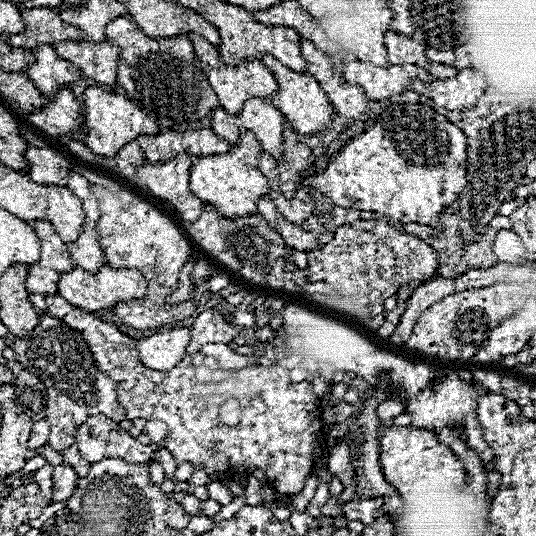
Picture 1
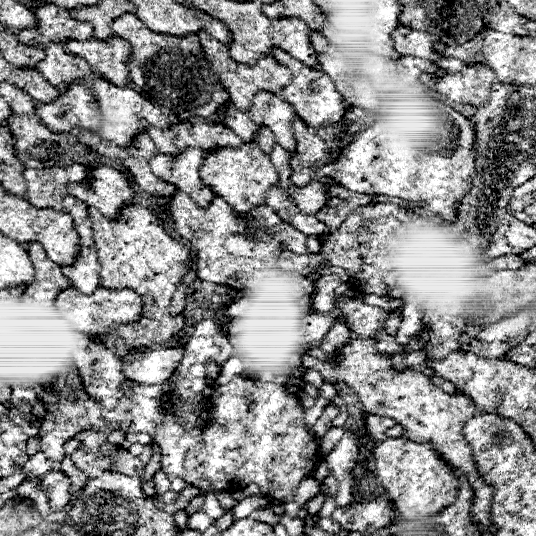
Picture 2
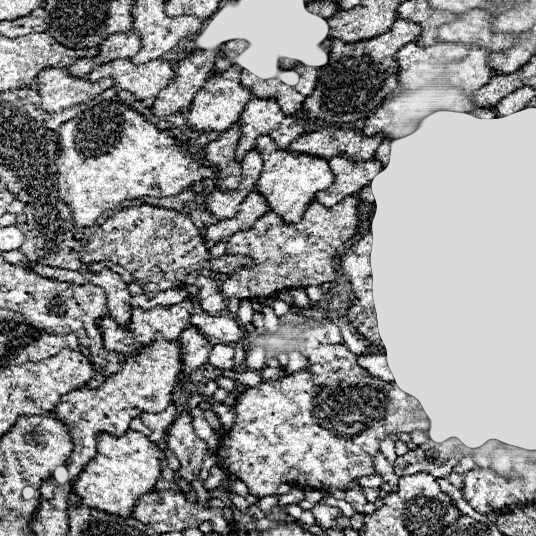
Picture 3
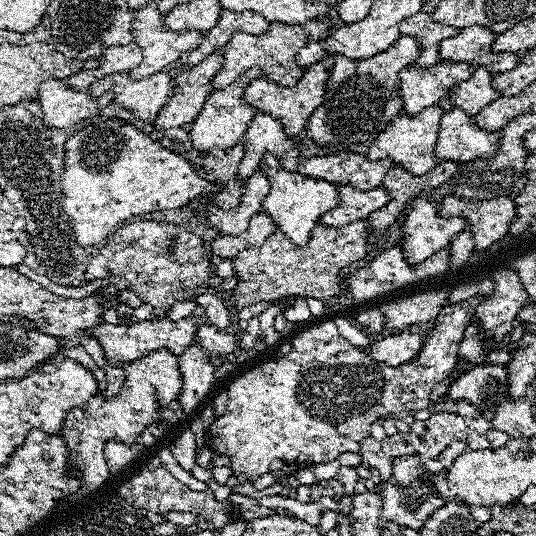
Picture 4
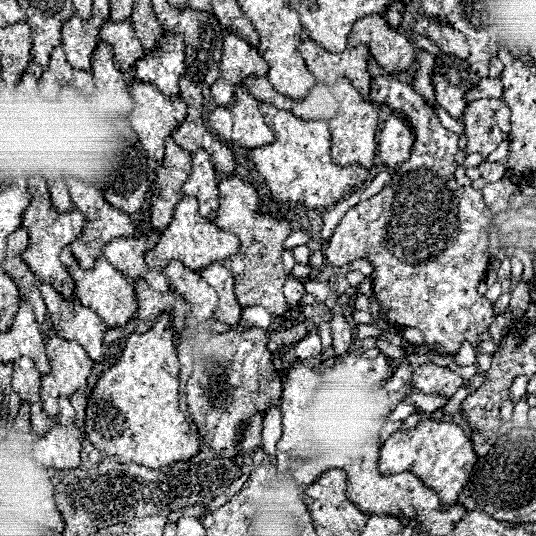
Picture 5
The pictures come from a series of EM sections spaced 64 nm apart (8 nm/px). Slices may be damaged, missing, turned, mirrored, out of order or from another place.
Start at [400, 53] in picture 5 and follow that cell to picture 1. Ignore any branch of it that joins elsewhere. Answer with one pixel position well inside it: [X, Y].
[15, 312]

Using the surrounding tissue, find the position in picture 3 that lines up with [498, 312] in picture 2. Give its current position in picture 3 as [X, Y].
[37, 312]

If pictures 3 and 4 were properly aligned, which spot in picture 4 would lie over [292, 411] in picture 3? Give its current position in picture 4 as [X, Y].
[282, 394]

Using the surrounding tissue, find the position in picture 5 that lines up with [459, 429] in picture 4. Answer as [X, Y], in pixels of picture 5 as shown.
[482, 106]

